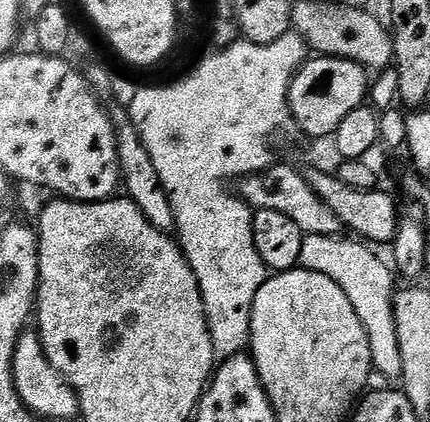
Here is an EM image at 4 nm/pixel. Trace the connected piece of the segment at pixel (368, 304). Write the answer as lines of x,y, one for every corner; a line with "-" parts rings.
307,235
303,238
302,248
300,249
300,264
305,270
312,273
320,273
324,277
328,277
332,281
336,281
336,285
340,285
340,289
344,289
345,296
348,301
352,302
352,307
356,311
357,317
365,325
365,331
368,333
369,351
372,353
373,368
384,375
388,375
393,381
399,380
403,373
403,362
400,356
399,338
396,337
395,331
395,313
394,313
394,296
396,286
394,287
393,270
372,251
367,244
350,239
342,239
338,235
318,236

